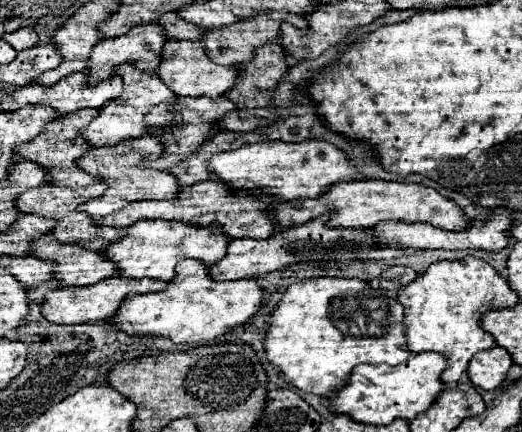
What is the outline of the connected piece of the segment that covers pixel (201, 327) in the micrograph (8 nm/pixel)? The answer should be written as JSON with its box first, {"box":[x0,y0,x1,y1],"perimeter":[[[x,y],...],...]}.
{"box":[112,260,264,344],"perimeter":[[[182,260],[178,262],[176,278],[166,290],[150,294],[130,294],[112,322],[128,334],[158,334],[172,338],[172,342],[176,344],[206,344],[214,342],[236,326],[244,326],[260,312],[262,300],[264,288],[258,284],[258,280],[244,278],[220,282],[210,276],[206,264],[198,260]]]}

